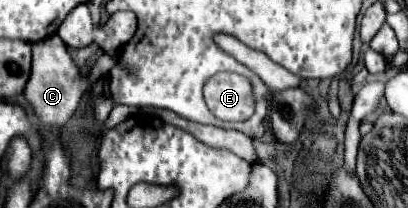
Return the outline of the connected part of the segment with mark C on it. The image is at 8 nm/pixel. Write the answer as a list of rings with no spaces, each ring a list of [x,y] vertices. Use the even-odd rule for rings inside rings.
[[[58,35],[47,37],[47,40],[41,40],[32,44],[32,62],[29,84],[25,86],[25,98],[29,102],[29,106],[33,108],[35,118],[45,126],[45,128],[61,128],[67,124],[67,120],[73,116],[75,108],[79,106],[79,100],[83,96],[83,92],[88,87],[107,74],[117,59],[106,53],[100,55],[86,78],[81,78],[77,66],[73,64],[73,60],[67,50],[67,46],[63,43]]]

